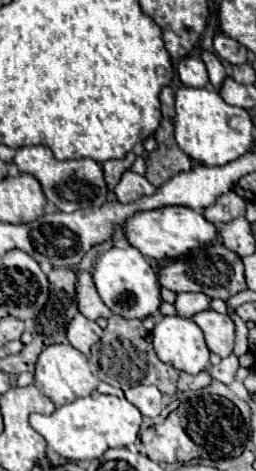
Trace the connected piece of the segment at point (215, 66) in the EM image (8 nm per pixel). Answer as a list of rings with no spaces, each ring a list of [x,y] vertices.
[[[201,48],[201,60],[203,60],[203,64],[207,66],[211,84],[213,84],[215,88],[219,88],[221,82],[223,82],[223,78],[227,76],[225,70],[223,70],[223,64],[219,62],[219,58],[217,58],[215,54],[211,54],[211,52],[207,52],[207,50],[203,50],[203,48]]]

